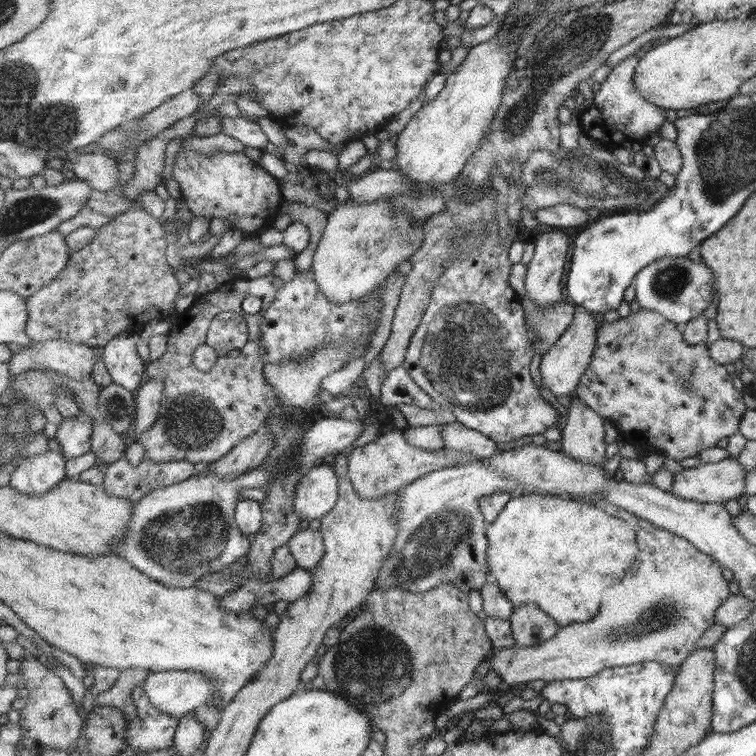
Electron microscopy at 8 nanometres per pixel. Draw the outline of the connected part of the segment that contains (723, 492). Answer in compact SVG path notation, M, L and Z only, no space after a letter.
M732 456L716 463L700 463L694 468L684 468L682 472L672 475L674 481L672 481L672 489L669 493L678 496L678 498L703 503L712 502L720 505L732 499L744 499L744 477L746 477L746 472L738 464L736 458Z

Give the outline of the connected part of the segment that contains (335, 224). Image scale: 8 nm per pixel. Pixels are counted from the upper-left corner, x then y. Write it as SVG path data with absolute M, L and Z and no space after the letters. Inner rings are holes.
M389 200L358 205L346 202L329 216L329 224L315 253L313 272L322 292L330 302L342 306L374 292L402 262L410 261L424 245L422 225L412 223L407 215L391 210Z

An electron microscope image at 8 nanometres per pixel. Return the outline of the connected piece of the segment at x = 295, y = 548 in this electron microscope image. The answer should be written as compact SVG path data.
M320 529L298 531L289 545L299 566L305 569L318 568L326 556L325 538Z

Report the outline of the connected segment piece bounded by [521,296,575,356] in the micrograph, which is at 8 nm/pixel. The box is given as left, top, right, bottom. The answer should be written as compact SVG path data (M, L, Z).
M524 296L521 299L522 310L525 311L526 328L529 330L530 345L532 352L546 354L546 351L554 345L556 341L574 323L575 305L567 299L546 306L537 308L536 304Z

